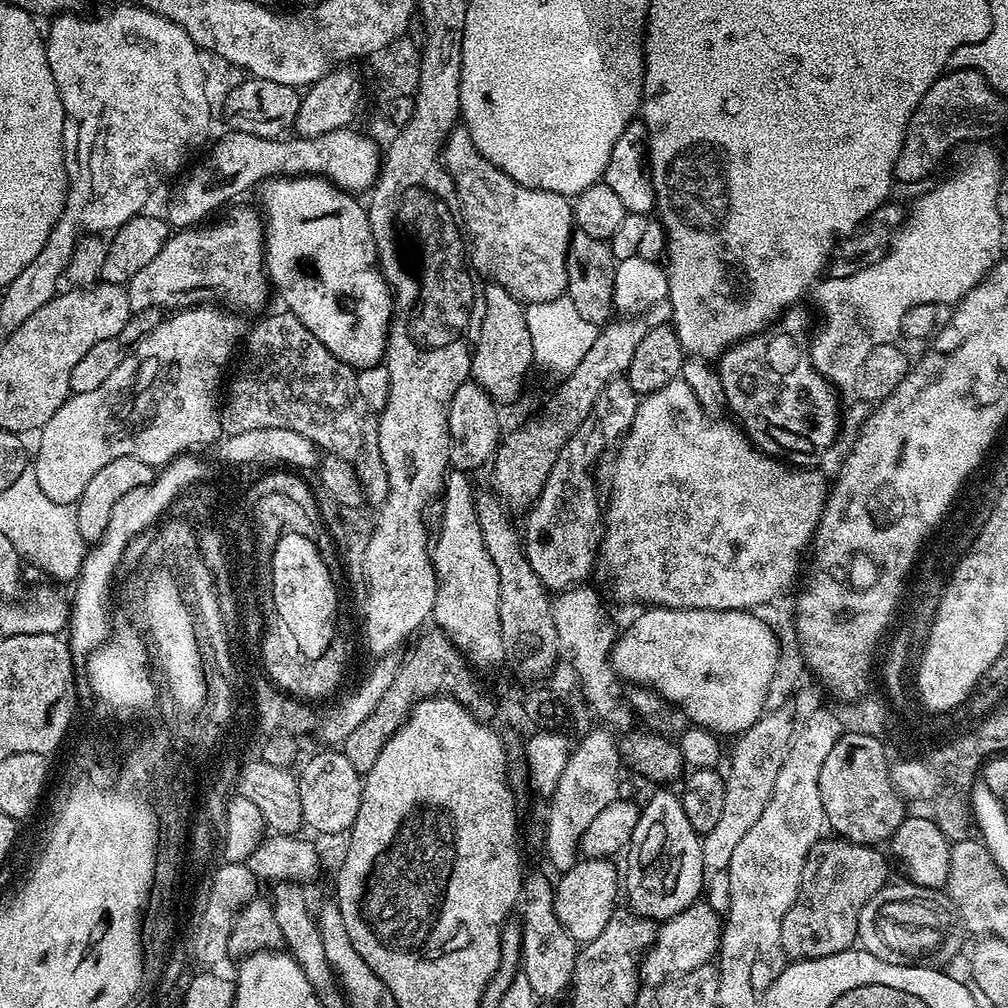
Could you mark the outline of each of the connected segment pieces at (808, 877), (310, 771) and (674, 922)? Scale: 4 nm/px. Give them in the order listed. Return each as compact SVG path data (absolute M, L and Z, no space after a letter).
M821 838L810 850L806 858L806 866L800 875L798 898L794 898L794 906L786 910L786 918L782 918L782 950L789 961L813 960L826 958L830 954L847 952L857 943L858 914L862 906L879 888L889 883L889 857L879 851L879 847L871 844L856 844L853 840L843 838Z
M321 750L316 760L312 760L306 770L298 772L298 794L302 798L302 814L304 824L312 827L314 831L321 832L324 836L336 836L347 833L351 829L352 823L358 818L358 806L362 798L362 774L354 770L350 763L350 758L342 750Z
M705 902L692 904L677 916L671 916L655 929L655 940L649 944L639 961L639 979L646 985L659 986L678 974L698 970L698 966L709 963L720 947L722 920Z

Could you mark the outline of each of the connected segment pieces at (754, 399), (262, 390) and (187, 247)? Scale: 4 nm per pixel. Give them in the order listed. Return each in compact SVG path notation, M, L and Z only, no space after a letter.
M804 306L789 308L764 331L733 344L719 356L718 373L725 391L727 411L735 417L741 429L748 433L757 448L769 454L776 454L781 440L784 444L793 444L796 448L805 448L806 451L812 452L815 448L828 448L835 442L836 431L840 428L840 404L836 401L838 392L812 365L808 312Z
M287 310L279 311L274 313L273 316L265 315L260 318L265 318L265 320L258 321L256 326L253 329L251 327L243 337L242 352L244 348L244 361L241 362L240 369L237 370L236 377L232 380L232 385L229 388L227 385L226 388L226 399L220 409L221 433L224 436L233 436L255 428L294 430L294 434L302 434L302 438L306 438L311 444L315 444L317 449L323 450L330 455L337 455L341 460L348 462L356 473L358 488L361 493L365 492L365 490L382 492L382 488L388 488L388 479L386 478L386 462L382 462L382 450L378 450L378 420L374 415L374 409L366 406L366 398L362 398L362 393L358 390L356 372L352 365L343 364L337 356L330 354L330 350L326 350L326 346L322 346L322 342L318 342L318 338L314 338L314 334L310 334L310 330L306 330L306 326L302 326L302 322L295 314Z
M255 207L231 208L227 209L229 212L217 224L193 226L173 231L169 235L162 250L138 274L134 274L126 285L133 313L147 308L183 310L201 302L215 302L236 314L265 311L263 308L268 300L268 292L270 296L270 281L264 267L264 221Z

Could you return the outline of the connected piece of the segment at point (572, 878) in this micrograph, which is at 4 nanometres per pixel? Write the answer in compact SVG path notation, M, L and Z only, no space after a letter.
M580 858L574 866L570 866L570 870L566 870L557 879L554 884L554 910L558 914L558 922L562 922L564 929L576 939L581 945L588 944L592 939L606 927L613 911L618 907L616 901L616 891L619 893L622 888L622 876L612 865L611 859L603 860L602 858Z

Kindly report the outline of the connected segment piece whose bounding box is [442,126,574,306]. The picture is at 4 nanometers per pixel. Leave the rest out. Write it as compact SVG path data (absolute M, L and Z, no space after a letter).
M464 126L452 129L442 159L456 187L458 216L466 233L471 267L484 275L485 281L510 290L525 306L565 295L566 258L574 231L572 200L514 182L478 151Z

